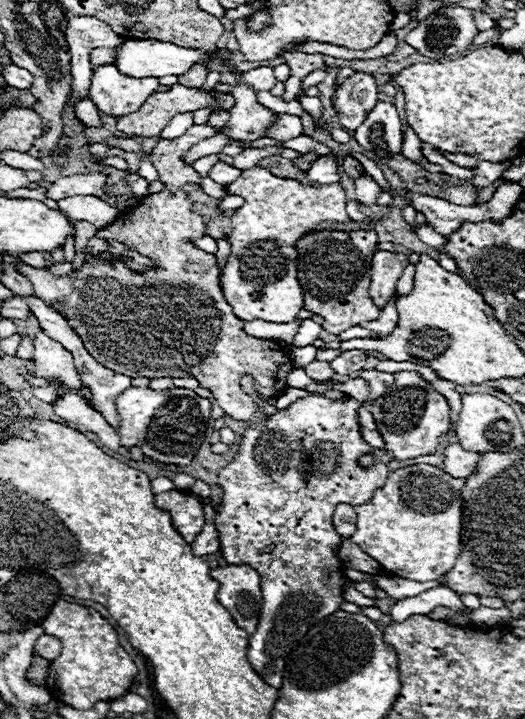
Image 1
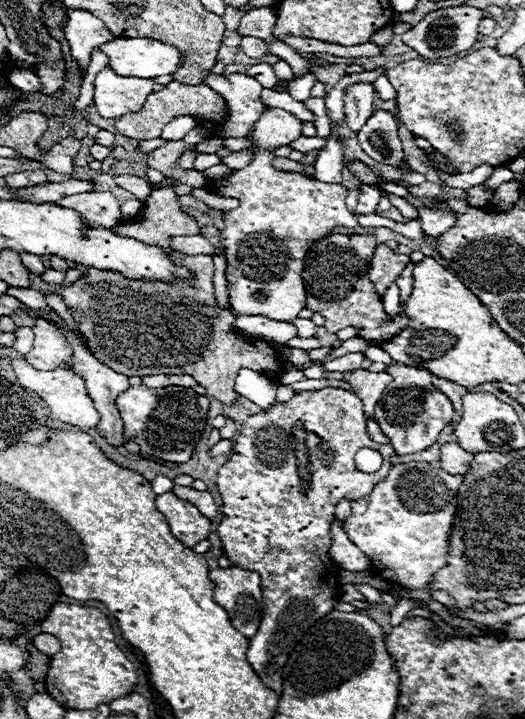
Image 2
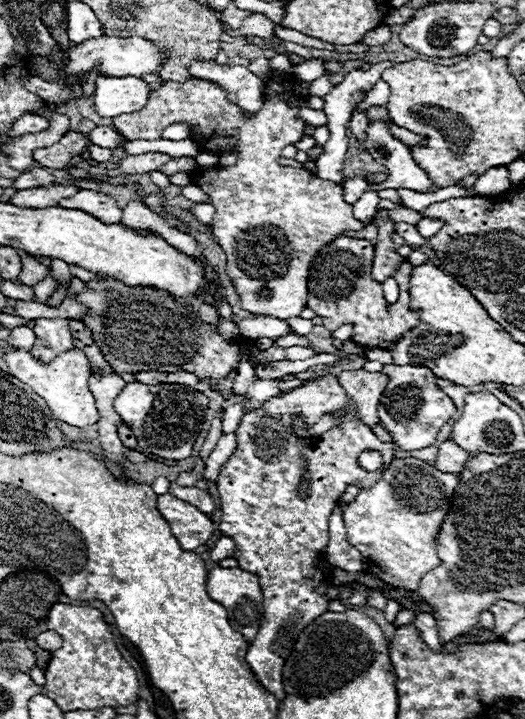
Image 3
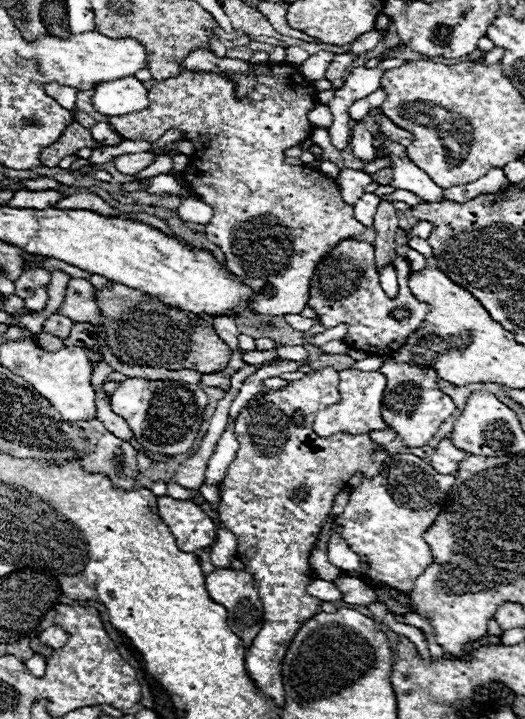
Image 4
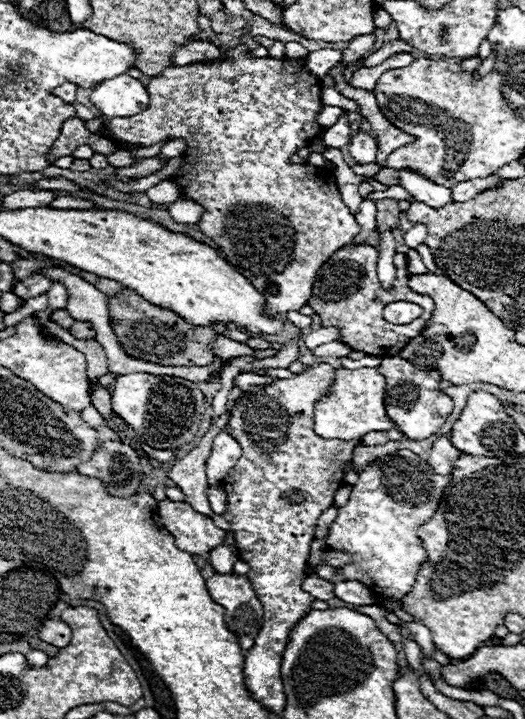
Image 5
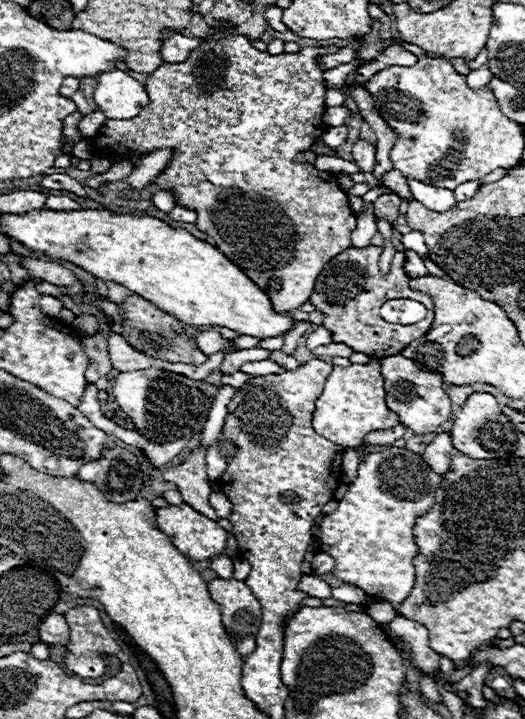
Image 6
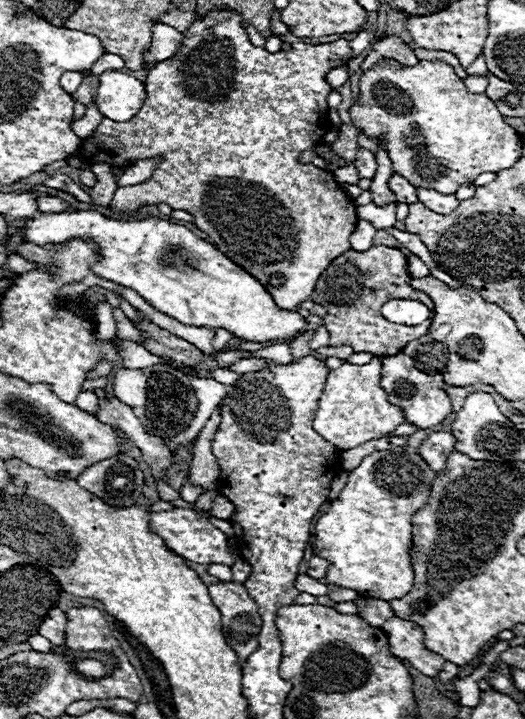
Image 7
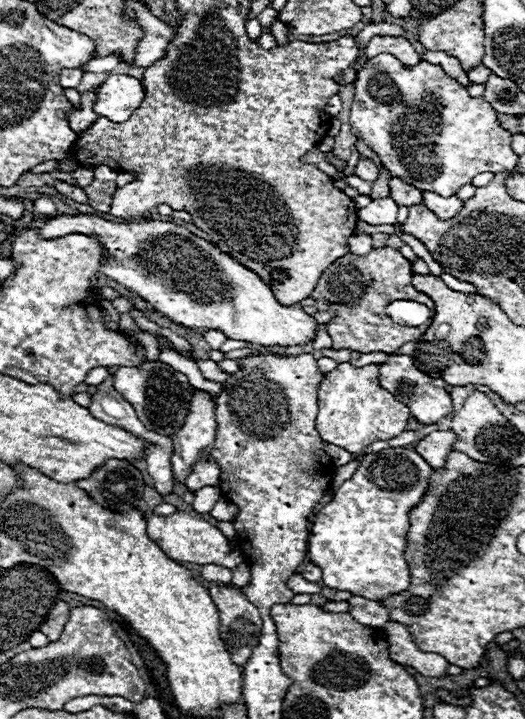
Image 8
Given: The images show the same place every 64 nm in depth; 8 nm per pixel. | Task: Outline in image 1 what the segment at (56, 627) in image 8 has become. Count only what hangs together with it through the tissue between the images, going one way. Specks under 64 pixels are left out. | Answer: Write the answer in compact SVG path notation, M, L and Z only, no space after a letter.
M44 634L44 636L40 636L40 638L36 640L34 652L36 652L38 656L46 658L48 662L52 662L52 660L56 660L56 658L60 656L60 652L62 652L62 642L60 642L56 636Z

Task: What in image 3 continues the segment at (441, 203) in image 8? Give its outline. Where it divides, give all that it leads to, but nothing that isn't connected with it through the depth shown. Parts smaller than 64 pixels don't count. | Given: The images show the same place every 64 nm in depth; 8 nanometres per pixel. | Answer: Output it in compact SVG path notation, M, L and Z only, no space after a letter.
M376 120L370 122L366 128L364 146L368 148L368 154L390 170L388 180L380 184L371 184L368 189L379 191L388 188L408 188L416 192L428 192L428 174L422 168L418 168L408 148L390 134L388 126L390 120Z

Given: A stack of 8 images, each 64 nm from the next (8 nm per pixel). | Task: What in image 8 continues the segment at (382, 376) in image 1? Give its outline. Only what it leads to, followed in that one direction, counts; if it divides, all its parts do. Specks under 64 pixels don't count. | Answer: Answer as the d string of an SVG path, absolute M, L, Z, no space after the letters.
M350 362L340 364L336 370L328 372L324 376L324 382L320 384L320 394L318 394L318 416L316 416L316 430L324 442L330 442L334 446L340 446L348 450L350 454L358 454L364 446L376 442L376 440L390 440L406 430L406 422L410 418L408 408L392 398L384 388L380 388L378 382L378 364L368 364L364 368L356 368Z

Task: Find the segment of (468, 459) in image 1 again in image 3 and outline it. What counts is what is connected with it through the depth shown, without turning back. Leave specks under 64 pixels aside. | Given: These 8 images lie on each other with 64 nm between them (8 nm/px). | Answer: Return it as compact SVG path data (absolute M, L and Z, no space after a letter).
M446 440L438 446L438 458L436 458L436 468L442 472L450 474L460 474L464 470L464 462L470 458L466 450L462 450L458 444L452 440Z

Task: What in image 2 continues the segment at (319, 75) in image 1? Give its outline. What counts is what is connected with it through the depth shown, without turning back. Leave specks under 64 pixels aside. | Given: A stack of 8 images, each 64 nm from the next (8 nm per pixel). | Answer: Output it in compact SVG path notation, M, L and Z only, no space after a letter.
M306 74L306 76L290 82L290 84L288 84L288 92L290 92L290 96L292 96L294 100L304 102L304 100L310 98L310 88L312 88L316 82L318 82L318 78L316 78L314 74Z

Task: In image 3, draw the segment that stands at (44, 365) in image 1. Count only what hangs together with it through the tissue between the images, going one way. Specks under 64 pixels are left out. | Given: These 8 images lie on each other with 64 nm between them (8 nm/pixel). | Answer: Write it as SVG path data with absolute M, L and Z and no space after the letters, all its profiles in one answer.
M38 318L34 324L34 334L36 342L30 352L44 364L52 362L58 354L74 348L66 318Z

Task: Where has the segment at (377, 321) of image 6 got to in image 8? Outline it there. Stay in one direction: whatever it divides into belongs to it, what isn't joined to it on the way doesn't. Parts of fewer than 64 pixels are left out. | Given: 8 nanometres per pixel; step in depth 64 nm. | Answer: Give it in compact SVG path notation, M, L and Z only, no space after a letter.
M390 246L374 248L366 256L356 256L348 252L344 258L338 258L336 262L332 262L332 266L324 270L314 292L310 294L310 298L318 298L326 302L332 310L336 310L336 316L326 324L326 330L332 338L332 348L334 350L350 348L354 352L394 354L406 342L420 340L420 336L428 330L430 320L422 326L408 328L408 326L394 324L384 314L384 308L394 300L416 300L416 302L426 304L430 310L434 310L432 298L418 292L410 284L410 278L412 278L410 262L398 250Z

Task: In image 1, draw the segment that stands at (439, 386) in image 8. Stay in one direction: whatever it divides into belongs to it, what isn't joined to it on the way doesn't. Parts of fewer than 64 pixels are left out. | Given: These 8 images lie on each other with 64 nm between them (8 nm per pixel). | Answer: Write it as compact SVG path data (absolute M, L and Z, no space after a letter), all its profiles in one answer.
M396 372L396 382L382 394L370 408L380 436L384 438L384 448L394 456L394 460L410 460L426 454L434 454L440 436L450 428L450 406L442 394L438 394L432 384L422 380L418 372Z

